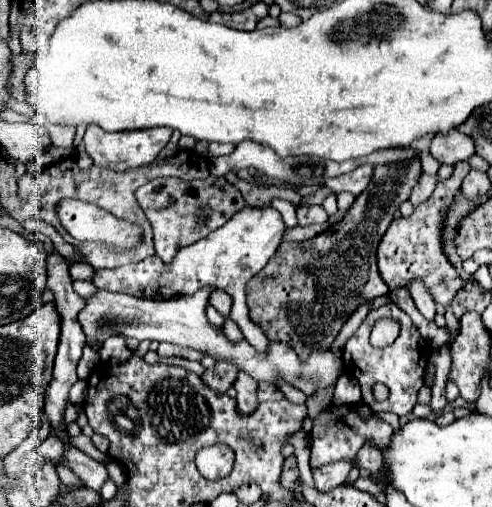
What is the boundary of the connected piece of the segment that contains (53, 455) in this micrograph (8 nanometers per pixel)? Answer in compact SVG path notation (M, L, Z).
M49 434L45 440L43 440L43 450L41 450L43 456L51 458L55 464L59 464L59 454L63 454L63 442L59 442L59 438L55 434Z

